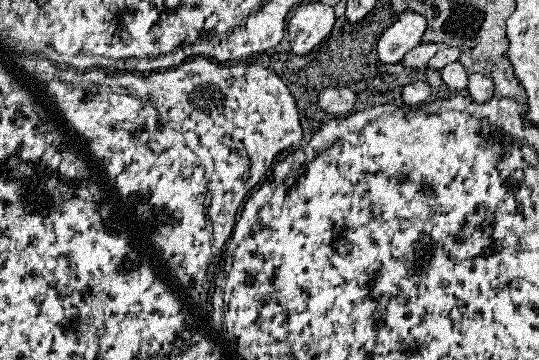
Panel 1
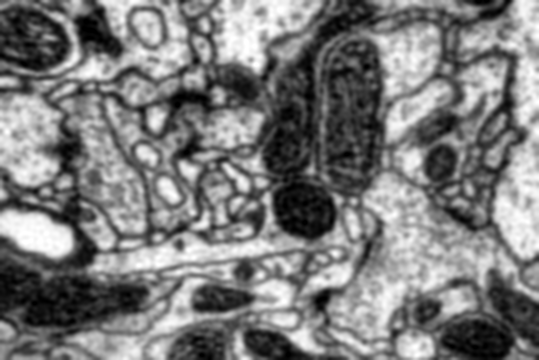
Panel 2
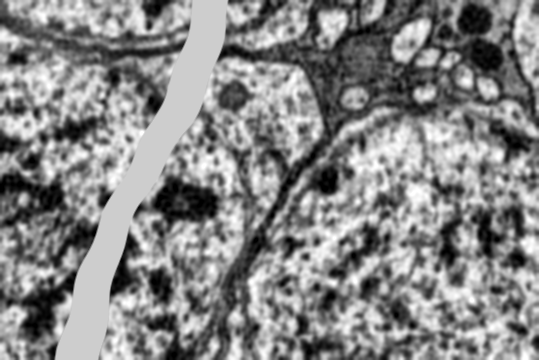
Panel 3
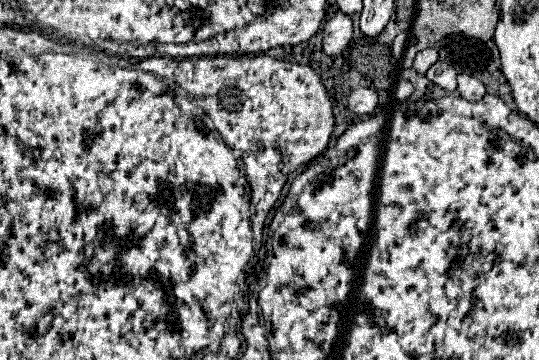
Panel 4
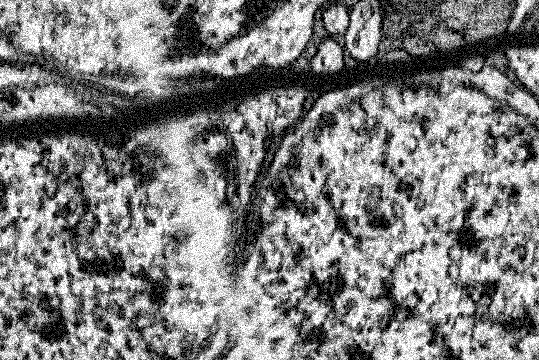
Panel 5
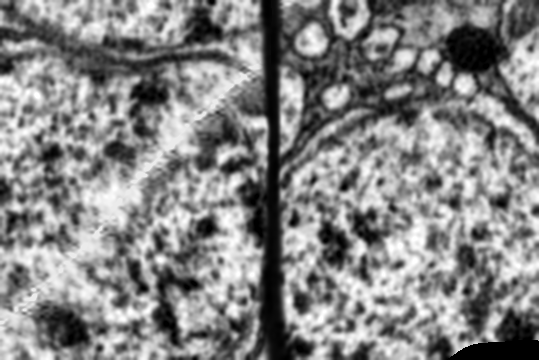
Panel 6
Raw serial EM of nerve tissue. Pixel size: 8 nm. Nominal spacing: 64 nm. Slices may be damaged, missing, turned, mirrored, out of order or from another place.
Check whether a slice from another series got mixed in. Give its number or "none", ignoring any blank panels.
2

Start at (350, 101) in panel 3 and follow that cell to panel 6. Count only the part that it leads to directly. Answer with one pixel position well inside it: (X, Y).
(337, 98)

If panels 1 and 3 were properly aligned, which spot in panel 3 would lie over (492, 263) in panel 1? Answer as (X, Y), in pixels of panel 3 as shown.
(520, 262)

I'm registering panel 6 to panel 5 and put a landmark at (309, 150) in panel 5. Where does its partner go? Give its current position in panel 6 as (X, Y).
(305, 169)

